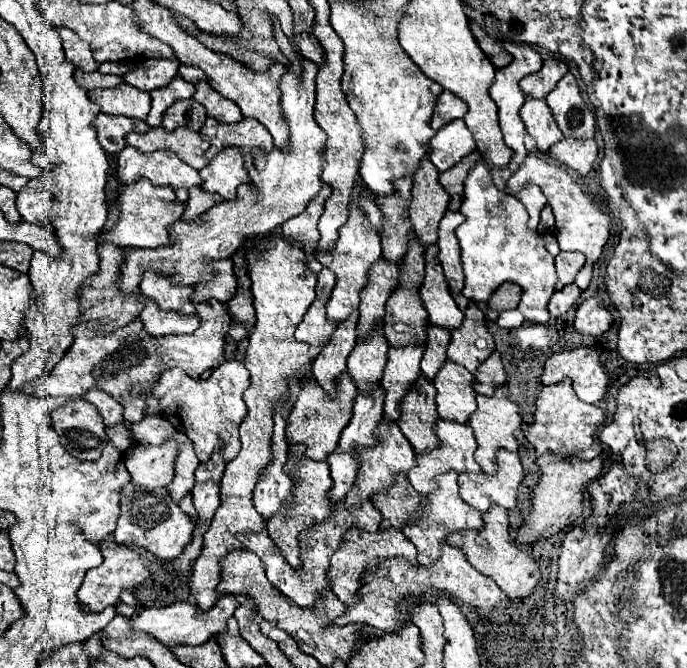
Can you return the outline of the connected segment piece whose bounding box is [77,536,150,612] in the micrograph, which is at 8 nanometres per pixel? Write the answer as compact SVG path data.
M112 536L104 540L104 544L100 546L100 550L102 550L102 554L104 554L104 562L102 562L98 568L86 572L84 584L80 586L77 592L79 604L86 606L90 612L100 612L100 610L104 610L106 606L114 606L114 604L120 600L118 594L120 594L122 588L136 590L138 584L142 584L142 582L150 576L148 570L146 570L146 566L144 566L144 560L142 560L134 550L116 546Z

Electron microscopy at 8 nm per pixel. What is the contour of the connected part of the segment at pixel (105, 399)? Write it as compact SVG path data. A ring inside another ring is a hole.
M92 388L90 392L86 392L84 398L98 408L98 412L104 418L104 424L106 426L114 426L120 420L124 422L124 418L122 418L122 406L112 396L108 396L106 392L102 392L98 388Z

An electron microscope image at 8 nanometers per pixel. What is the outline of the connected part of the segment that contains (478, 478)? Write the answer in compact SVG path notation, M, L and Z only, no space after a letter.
M500 448L496 452L496 472L462 472L458 474L460 496L470 506L486 512L492 504L498 504L506 510L516 508L518 504L518 486L524 478L524 470L516 452Z

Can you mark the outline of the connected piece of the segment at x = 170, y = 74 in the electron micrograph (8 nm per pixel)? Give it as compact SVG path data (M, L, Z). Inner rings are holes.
M146 58L134 70L124 74L124 82L136 86L140 90L154 90L166 86L178 74L178 60L176 58Z

